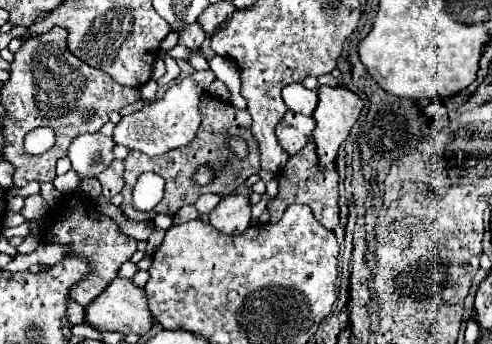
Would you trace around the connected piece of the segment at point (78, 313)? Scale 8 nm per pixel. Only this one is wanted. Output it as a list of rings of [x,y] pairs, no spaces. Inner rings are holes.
[[[74,300],[68,302],[68,308],[70,308],[70,314],[68,314],[68,320],[72,324],[82,324],[84,322],[84,308],[80,304],[76,304]]]

